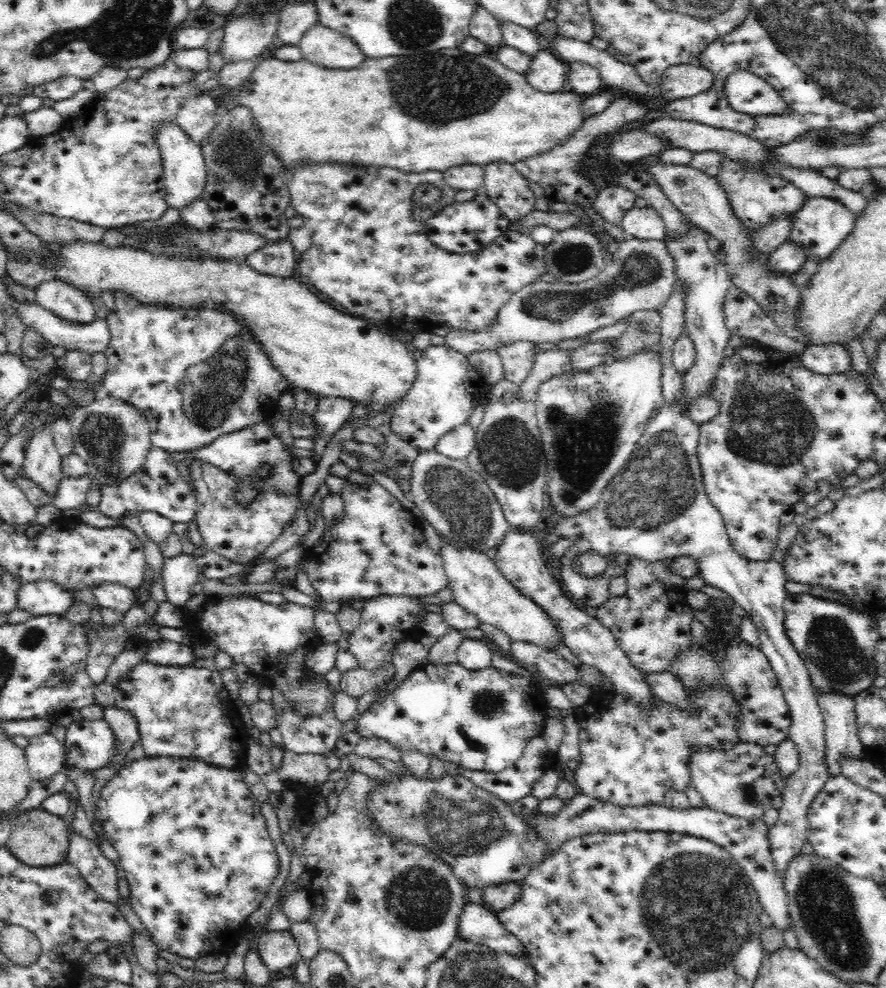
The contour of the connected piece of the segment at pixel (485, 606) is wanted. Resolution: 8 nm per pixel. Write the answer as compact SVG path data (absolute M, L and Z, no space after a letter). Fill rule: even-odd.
M446 544L440 556L446 569L448 586L454 590L454 603L476 616L481 624L489 624L504 631L511 642L528 642L546 651L557 652L565 645L561 628L542 606L515 588L508 577L504 577L488 552Z

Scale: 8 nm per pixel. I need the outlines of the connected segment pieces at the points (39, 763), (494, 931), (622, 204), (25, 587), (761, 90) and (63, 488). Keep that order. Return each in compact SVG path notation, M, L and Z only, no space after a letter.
M45 733L28 740L25 759L32 780L46 780L63 771L65 748L56 738Z
M467 902L460 911L457 923L457 936L464 942L481 944L494 953L528 953L520 941L503 927L496 913L483 906Z
M610 185L598 194L593 208L608 224L621 226L621 216L636 204L636 198L634 192Z
M46 577L24 581L18 592L17 609L35 616L62 615L75 602L73 594Z
M736 70L730 74L724 92L732 109L753 118L765 121L770 116L790 114L790 106L784 103L778 93L747 70Z
M63 475L57 482L57 487L53 492L51 504L58 510L70 510L70 508L78 508L80 504L84 504L94 478L92 475L80 475L72 477L72 475Z

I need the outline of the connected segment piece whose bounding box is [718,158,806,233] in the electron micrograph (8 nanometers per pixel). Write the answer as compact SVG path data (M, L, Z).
M722 159L722 173L719 175L718 182L728 195L734 214L742 221L742 225L750 233L756 228L765 225L770 219L798 212L806 200L803 193L794 184L782 179L780 176L766 177L766 175L746 173L742 164L732 159Z

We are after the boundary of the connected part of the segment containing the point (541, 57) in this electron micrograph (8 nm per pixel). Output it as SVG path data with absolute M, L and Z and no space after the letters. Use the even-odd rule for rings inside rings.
M550 50L538 51L525 72L527 83L538 92L562 92L562 83L567 80L564 62L558 60Z

